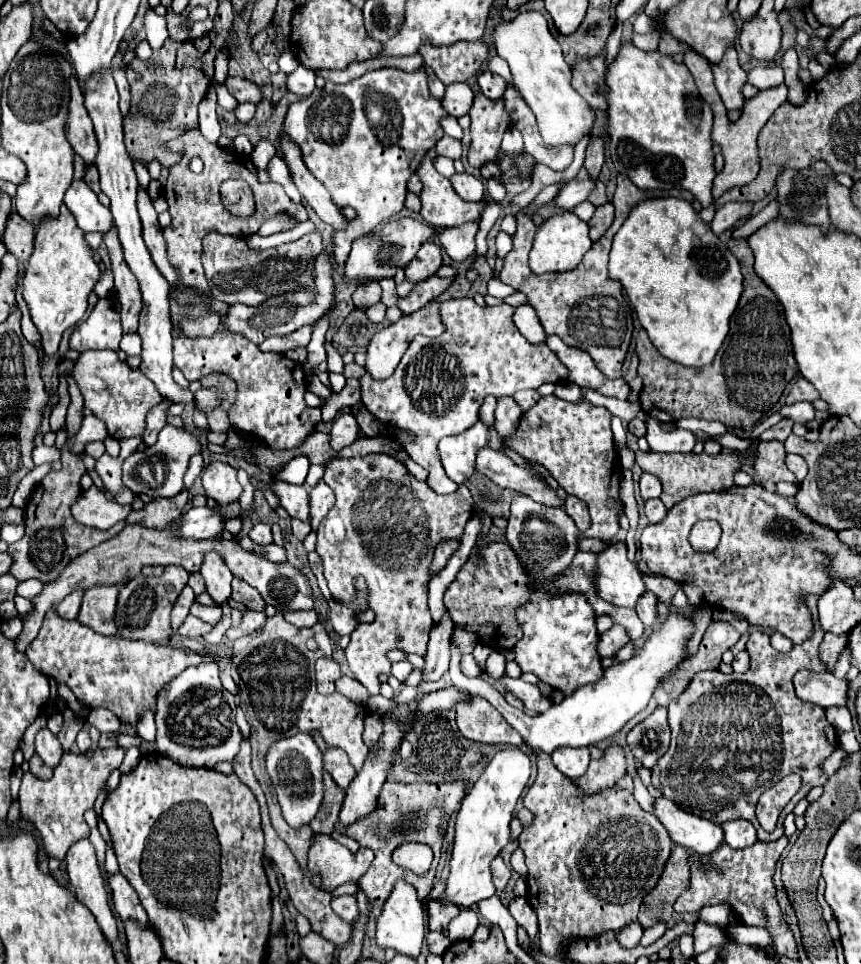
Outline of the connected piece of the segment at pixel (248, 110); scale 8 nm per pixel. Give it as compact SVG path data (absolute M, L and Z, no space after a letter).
M239 103L235 115L237 115L237 119L241 123L249 123L253 119L253 115L255 115L255 105L253 103Z

